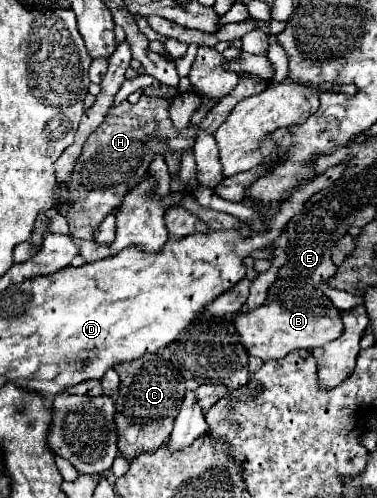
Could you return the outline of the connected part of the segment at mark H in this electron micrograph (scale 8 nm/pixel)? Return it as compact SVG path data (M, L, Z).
M243 76L239 78L239 84L219 100L219 104L205 116L205 120L199 126L187 126L185 130L177 130L169 118L169 106L171 100L165 98L149 98L141 96L137 104L131 102L121 102L117 106L111 106L103 124L87 138L83 146L83 154L79 156L73 178L69 186L61 188L61 196L69 196L73 200L73 206L61 206L61 214L69 222L69 230L75 238L81 240L93 240L99 224L105 220L105 216L117 212L123 204L123 196L139 184L139 180L147 174L149 164L155 160L157 154L165 156L165 152L173 152L179 158L183 152L191 150L197 138L197 130L205 130L211 136L215 130L227 120L235 104L247 96L259 94L267 88L267 82L261 80L259 76Z

